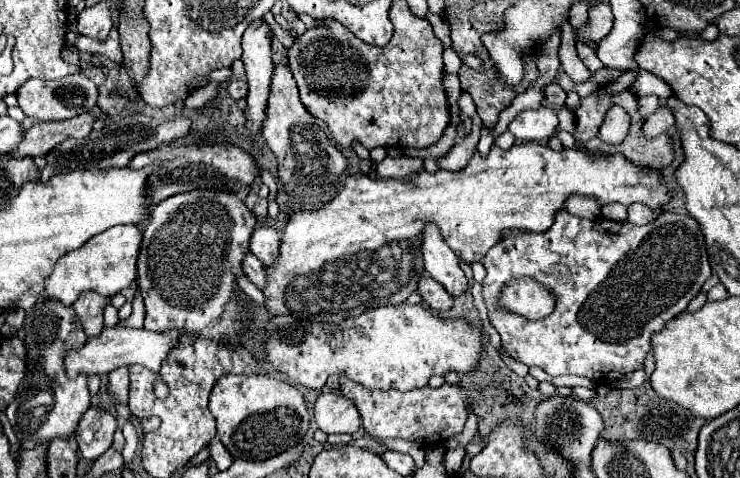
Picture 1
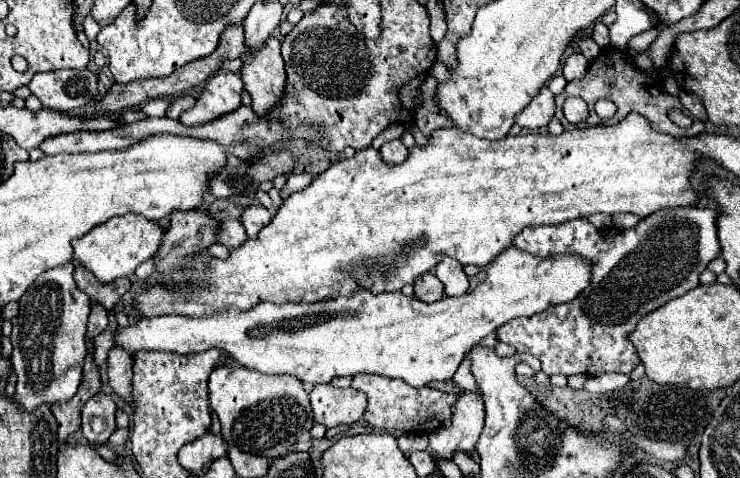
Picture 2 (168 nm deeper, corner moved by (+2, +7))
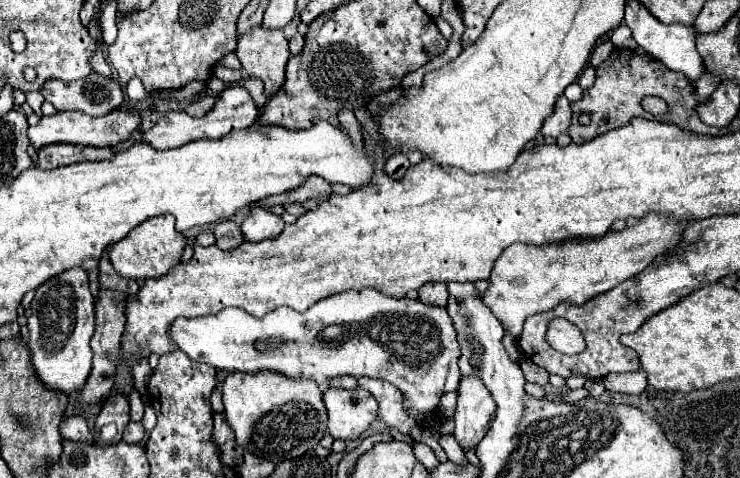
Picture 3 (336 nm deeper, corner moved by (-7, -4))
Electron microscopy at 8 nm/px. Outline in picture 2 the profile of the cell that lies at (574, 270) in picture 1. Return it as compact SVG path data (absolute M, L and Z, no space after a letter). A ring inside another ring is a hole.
M673 207L673 209L657 211L657 213L653 213L653 215L649 215L649 217L645 217L645 219L641 221L641 223L645 225L645 239L643 239L643 235L641 235L641 227L625 229L623 233L621 233L619 229L613 229L613 231L599 231L599 229L595 229L587 219L585 219L585 221L567 221L565 225L553 225L553 227L529 227L529 229L523 229L523 231L515 237L513 247L517 247L517 249L521 249L521 251L537 253L537 257L553 257L553 255L563 255L563 253L581 255L581 257L585 257L585 259L589 259L589 261L593 263L593 277L591 277L589 287L587 287L579 297L575 297L571 303L555 305L555 307L549 307L549 309L545 309L545 311L541 311L541 313L535 313L535 315L529 317L529 319L513 319L513 321L501 325L501 327L497 329L499 341L513 345L519 353L529 353L529 355L537 357L537 359L541 361L541 367L543 367L543 371L545 371L547 375L555 375L555 373L561 373L561 375L575 375L575 373L583 373L583 375L601 375L601 373L607 373L607 371L631 373L633 367L639 363L639 357L637 357L635 345L629 341L627 333L635 329L637 321L639 321L643 315L647 315L647 313L655 311L659 305L665 305L667 301L671 301L671 299L675 299L675 297L687 293L689 289L693 289L693 287L699 283L699 275L707 269L707 265L709 265L709 263L719 255L719 251L721 251L721 245L719 245L719 239L717 239L717 225L715 225L715 223L717 223L717 215L719 215L719 213L717 213L715 209L709 209L709 207L705 207L705 209L703 209L703 207Z

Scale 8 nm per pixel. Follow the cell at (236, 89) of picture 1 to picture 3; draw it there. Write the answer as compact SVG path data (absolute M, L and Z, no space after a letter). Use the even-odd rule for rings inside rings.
M230 86L226 88L214 108L202 116L202 118L192 118L188 116L186 112L168 112L154 128L150 128L142 140L148 142L150 146L154 146L156 150L168 150L168 148L178 148L186 142L194 142L194 140L200 140L200 138L222 138L226 134L230 134L232 130L242 130L242 128L248 128L256 122L260 110L254 106L254 100L252 96L248 94L248 90L244 86Z

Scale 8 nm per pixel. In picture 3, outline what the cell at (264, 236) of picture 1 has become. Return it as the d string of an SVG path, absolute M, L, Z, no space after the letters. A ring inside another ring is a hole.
M254 206L252 214L242 222L242 234L248 242L262 242L266 238L276 238L284 228L284 220L272 214L268 208Z

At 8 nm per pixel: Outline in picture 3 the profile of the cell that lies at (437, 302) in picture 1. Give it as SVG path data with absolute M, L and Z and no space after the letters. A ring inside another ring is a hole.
M430 282L424 284L418 292L420 302L428 306L446 306L448 304L448 288L444 282Z

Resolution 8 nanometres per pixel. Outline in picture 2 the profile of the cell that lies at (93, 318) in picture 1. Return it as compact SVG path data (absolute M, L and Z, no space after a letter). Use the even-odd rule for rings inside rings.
M77 265L75 267L75 281L77 281L77 287L83 289L91 301L99 301L107 311L123 297L125 291L129 291L131 287L131 281L125 277L125 279L115 279L111 283L101 283L91 271L87 271L85 267Z

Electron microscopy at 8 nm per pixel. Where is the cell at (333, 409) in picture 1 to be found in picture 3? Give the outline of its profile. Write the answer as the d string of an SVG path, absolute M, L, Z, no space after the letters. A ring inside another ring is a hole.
M328 388L324 404L328 410L328 432L344 440L358 438L376 420L378 412L374 396L362 388Z

